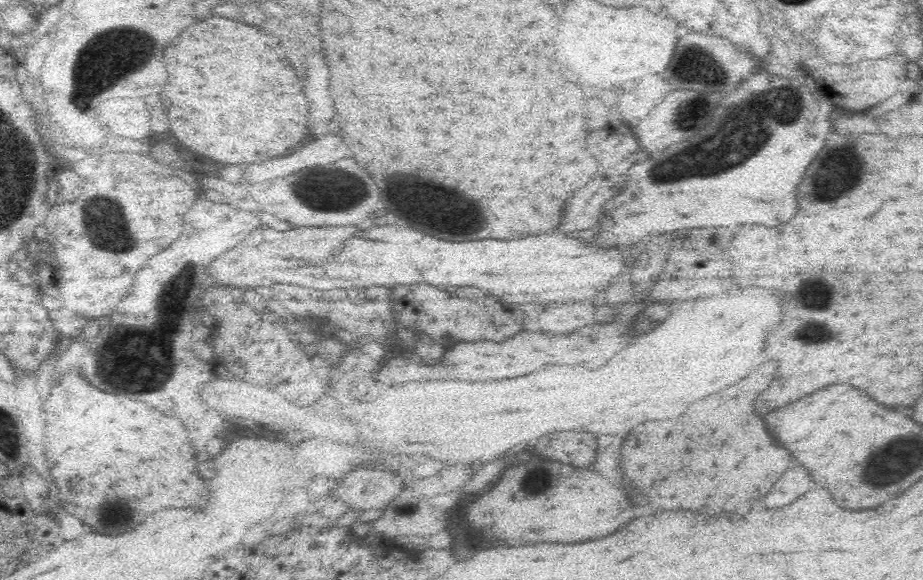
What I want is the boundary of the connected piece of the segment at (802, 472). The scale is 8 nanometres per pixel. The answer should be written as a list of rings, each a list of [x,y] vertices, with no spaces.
[[[790,468],[772,486],[772,490],[766,494],[766,498],[762,500],[762,504],[766,508],[788,506],[794,500],[798,500],[798,496],[806,494],[808,490],[812,490],[812,484],[814,482],[812,482],[812,478],[810,478],[810,474],[808,474],[806,468]]]

